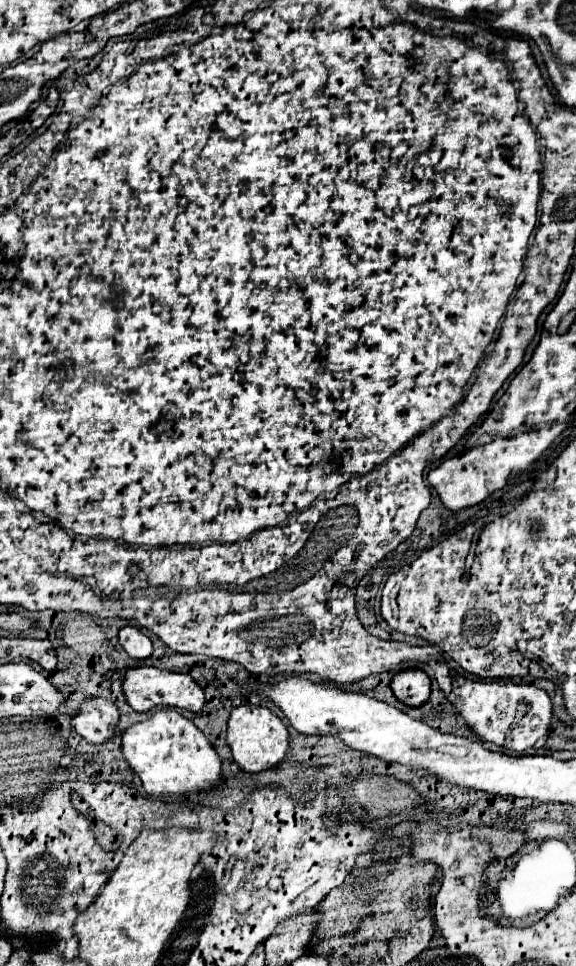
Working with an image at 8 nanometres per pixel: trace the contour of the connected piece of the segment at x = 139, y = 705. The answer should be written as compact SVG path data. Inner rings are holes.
M129 668L123 676L123 694L127 704L135 710L135 712L149 712L155 706L169 706L169 708L185 708L191 712L199 712L205 704L205 696L203 696L203 688L187 674L177 674L177 672L169 672L169 670L161 670L161 668Z

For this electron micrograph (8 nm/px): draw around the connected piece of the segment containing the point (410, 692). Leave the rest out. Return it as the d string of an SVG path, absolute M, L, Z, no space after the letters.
M403 670L391 678L395 698L407 706L421 706L431 692L431 680L423 670Z

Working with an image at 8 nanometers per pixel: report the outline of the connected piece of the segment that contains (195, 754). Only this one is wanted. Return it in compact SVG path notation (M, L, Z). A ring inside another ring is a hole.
M159 710L153 716L125 728L121 752L151 796L173 796L209 790L219 780L221 760L205 734L175 710Z

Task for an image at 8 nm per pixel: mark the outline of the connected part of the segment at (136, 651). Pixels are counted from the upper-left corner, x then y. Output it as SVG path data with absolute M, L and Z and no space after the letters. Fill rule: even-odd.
M123 626L119 630L119 644L123 646L123 650L131 656L131 658L149 658L151 656L151 640L135 626Z

